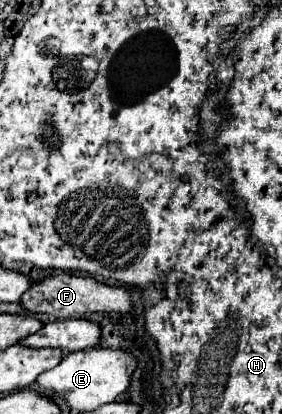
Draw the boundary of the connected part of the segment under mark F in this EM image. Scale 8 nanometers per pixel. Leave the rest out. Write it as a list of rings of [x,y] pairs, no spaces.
[[[57,274],[49,276],[37,284],[33,284],[19,300],[19,304],[25,308],[25,312],[33,316],[55,316],[55,318],[81,318],[91,312],[129,312],[131,300],[127,290],[113,288],[107,284],[101,284],[93,278],[83,276],[71,276],[71,274]]]

